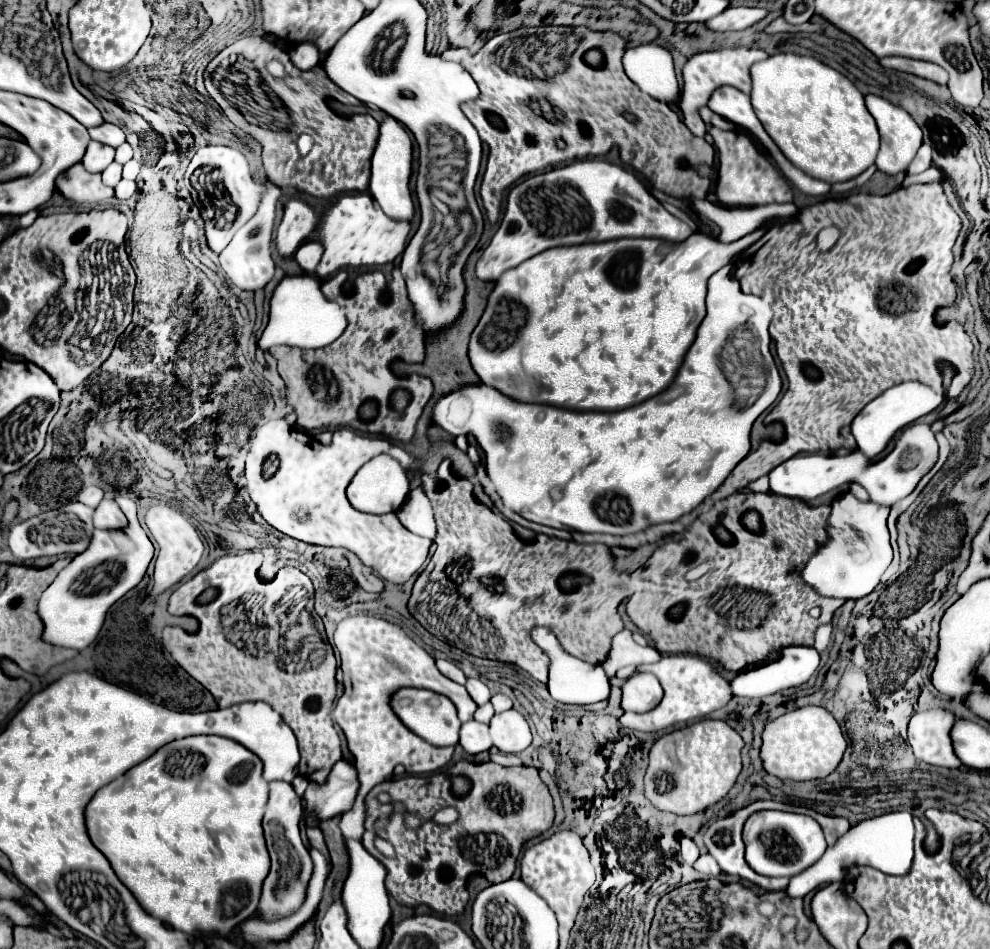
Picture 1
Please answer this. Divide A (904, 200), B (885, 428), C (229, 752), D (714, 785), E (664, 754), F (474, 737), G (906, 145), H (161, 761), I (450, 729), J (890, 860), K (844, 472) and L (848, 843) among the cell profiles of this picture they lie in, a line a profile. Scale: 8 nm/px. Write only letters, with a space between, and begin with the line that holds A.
A
B
C H
D E
F
G
I
J L
K

